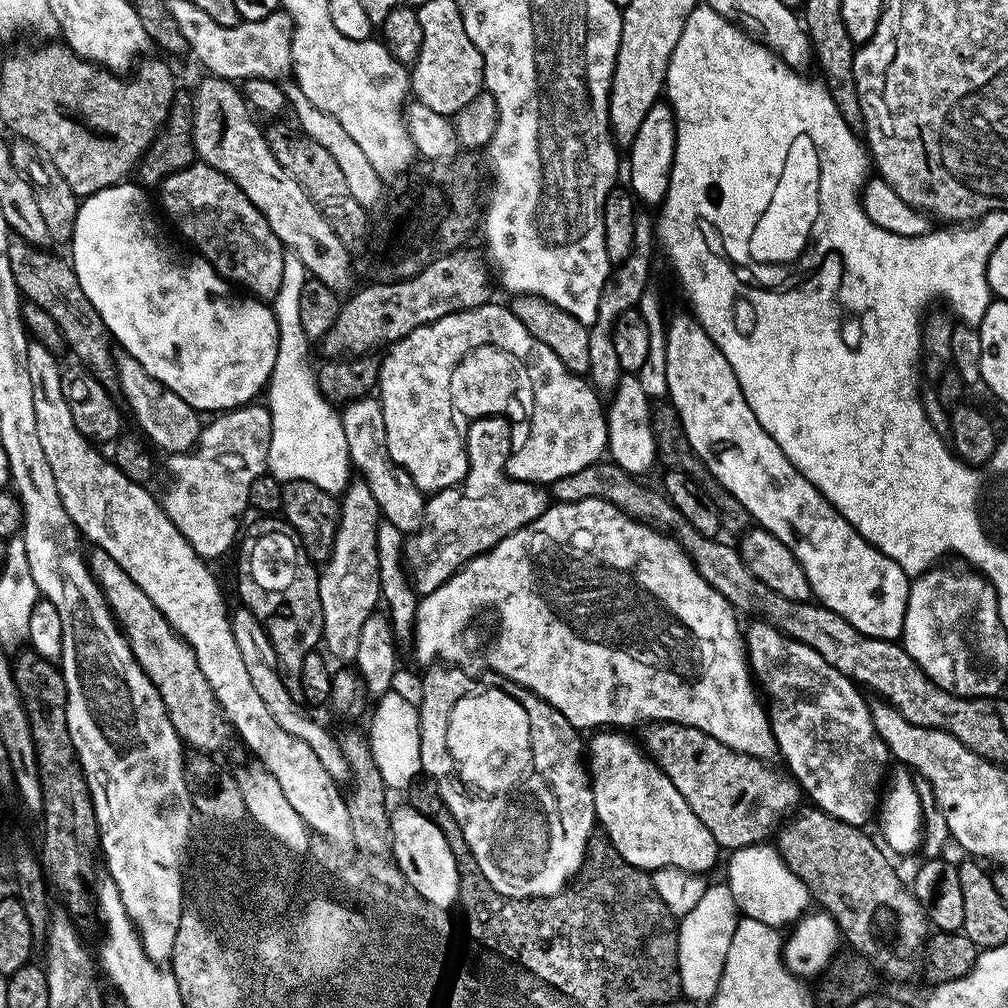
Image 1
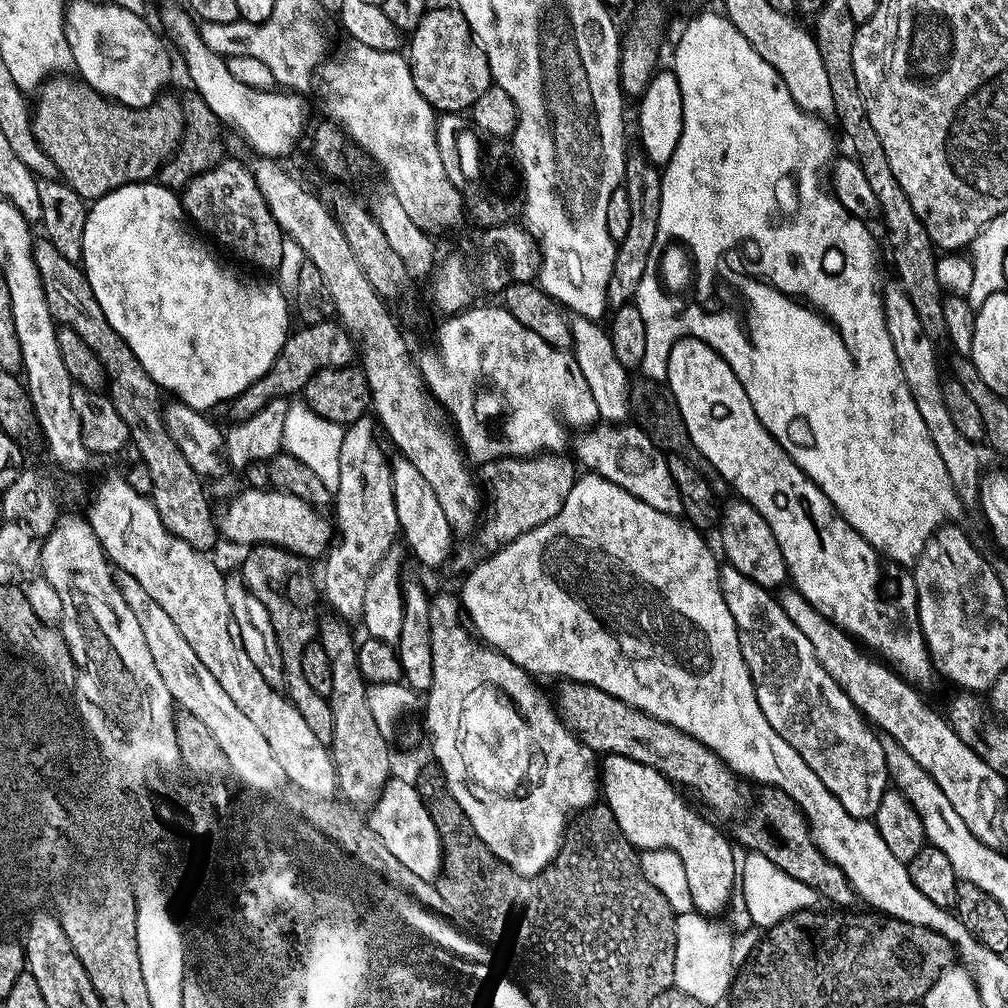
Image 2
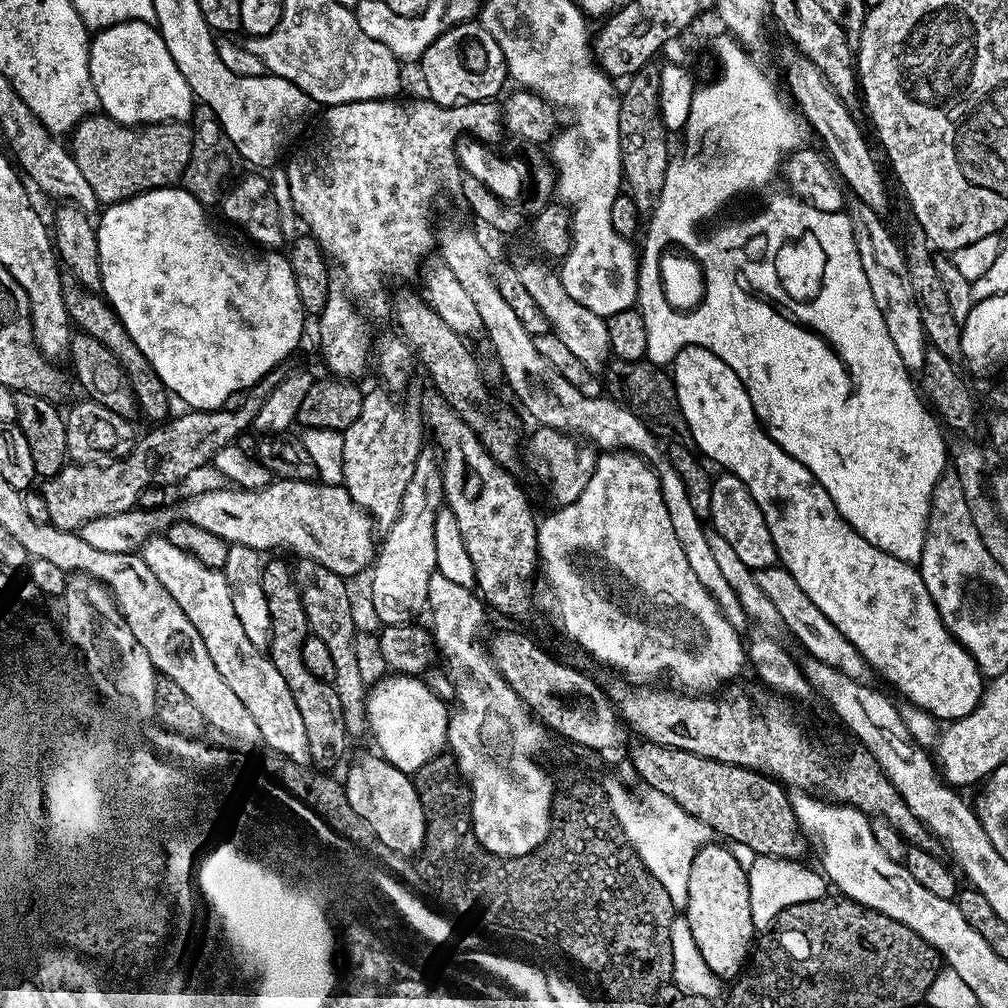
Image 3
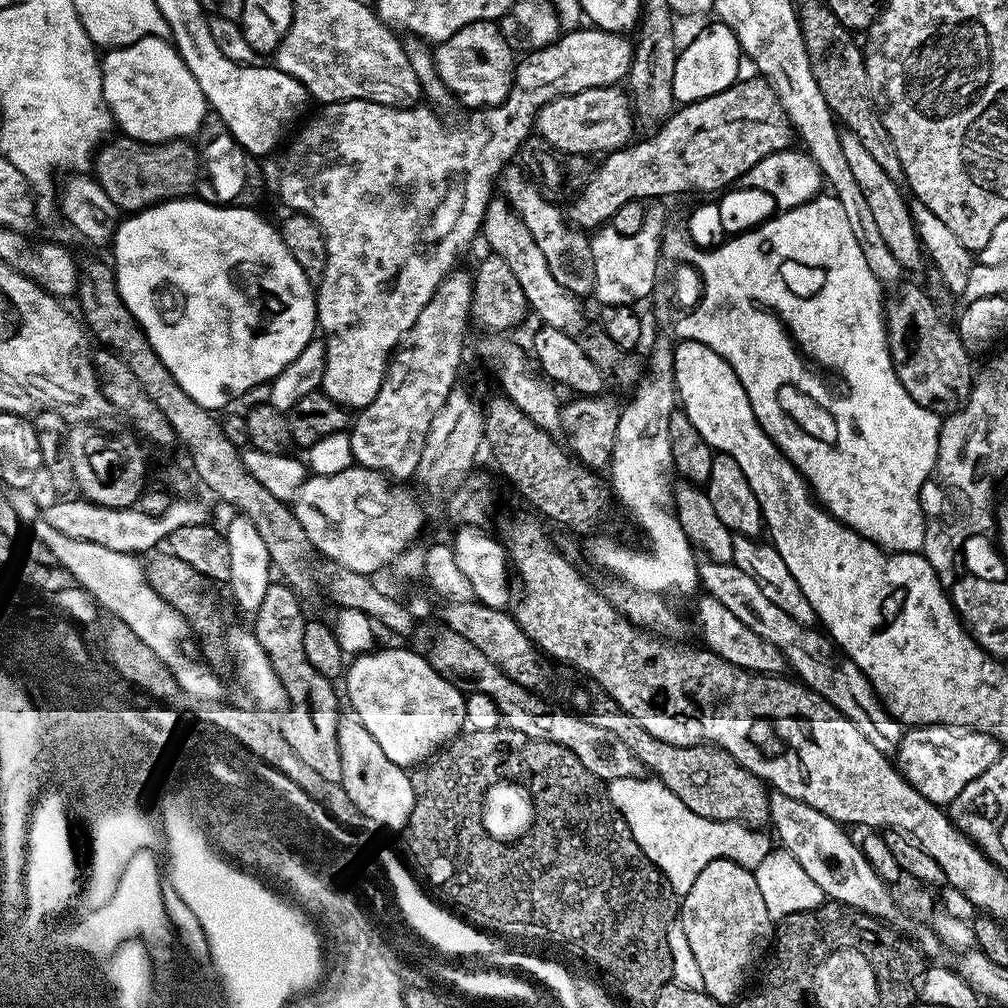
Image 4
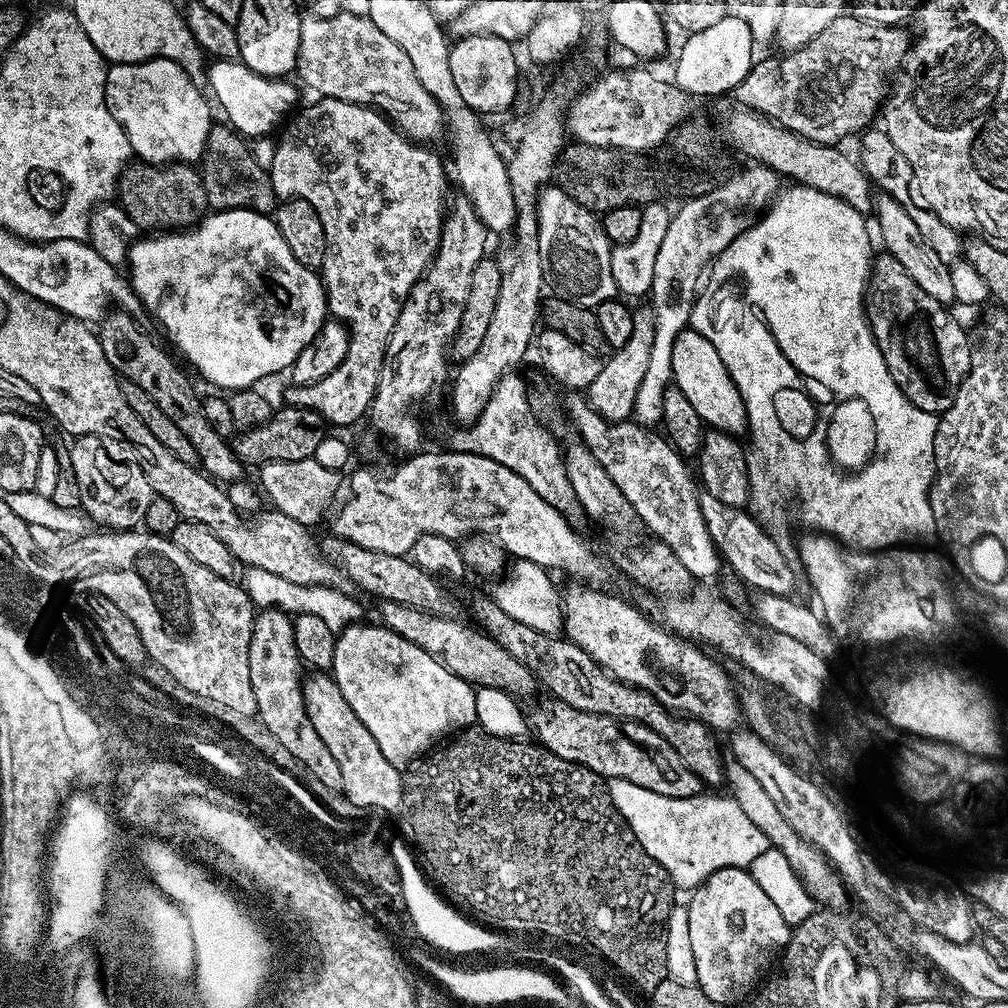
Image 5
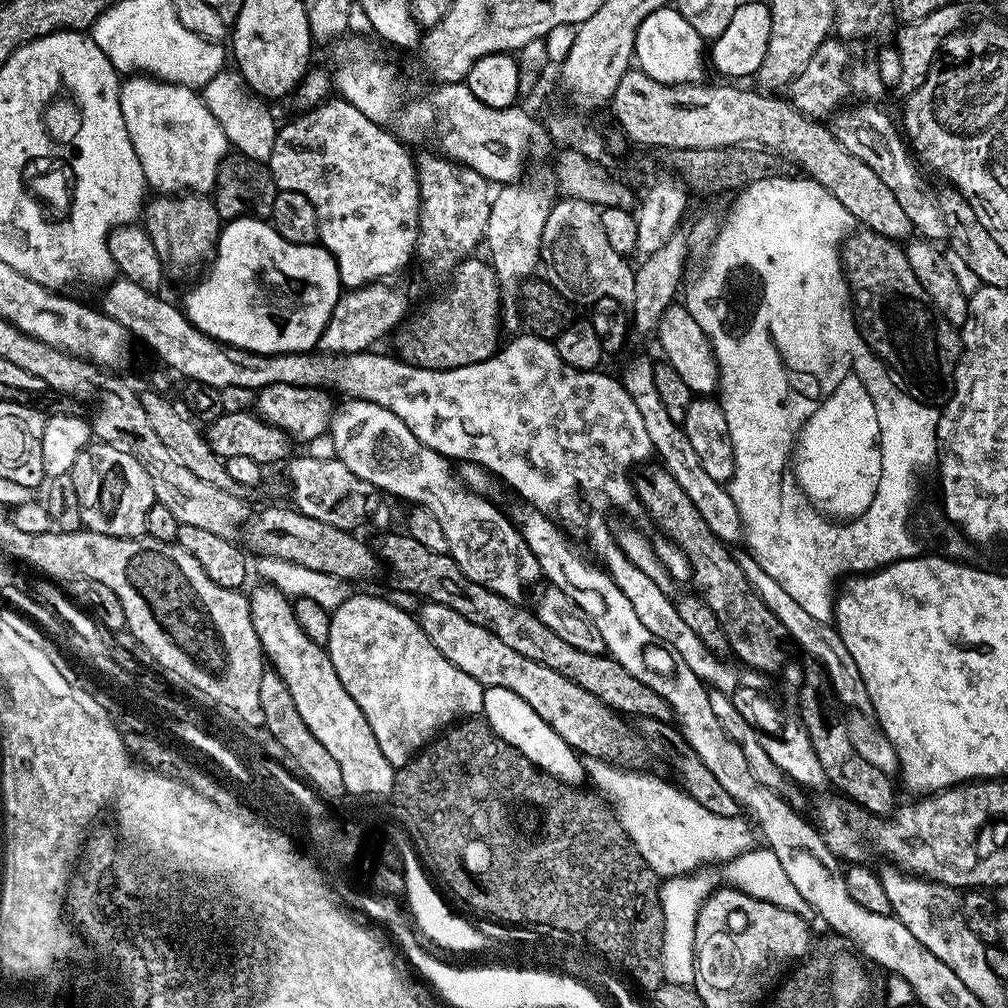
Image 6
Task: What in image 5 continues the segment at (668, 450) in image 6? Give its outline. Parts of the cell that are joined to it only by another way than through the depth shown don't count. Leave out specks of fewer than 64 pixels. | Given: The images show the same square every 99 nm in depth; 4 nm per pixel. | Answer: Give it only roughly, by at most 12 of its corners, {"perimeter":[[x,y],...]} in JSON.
{"perimeter":[[700,492],[723,563],[756,592],[793,595],[792,570],[751,511]]}

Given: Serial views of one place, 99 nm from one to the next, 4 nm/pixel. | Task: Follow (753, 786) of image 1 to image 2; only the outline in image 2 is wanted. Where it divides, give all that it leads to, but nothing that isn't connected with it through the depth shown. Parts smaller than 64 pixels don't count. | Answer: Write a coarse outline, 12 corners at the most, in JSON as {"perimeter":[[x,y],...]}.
{"perimeter":[[589,684],[554,707],[591,752],[656,768],[720,816],[741,777],[690,734]]}

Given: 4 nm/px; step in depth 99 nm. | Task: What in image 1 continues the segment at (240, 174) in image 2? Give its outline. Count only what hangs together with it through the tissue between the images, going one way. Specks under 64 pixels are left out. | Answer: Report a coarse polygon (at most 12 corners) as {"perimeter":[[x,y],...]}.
{"perimeter":[[226,174],[158,185],[168,220],[229,285],[271,302],[286,249]]}

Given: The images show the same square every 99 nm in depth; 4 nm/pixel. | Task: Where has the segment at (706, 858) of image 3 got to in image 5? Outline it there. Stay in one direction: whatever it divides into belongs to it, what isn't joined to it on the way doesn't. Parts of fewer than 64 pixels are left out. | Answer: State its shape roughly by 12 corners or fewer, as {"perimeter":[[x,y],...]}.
{"perimeter":[[751,871],[687,902],[696,984],[728,1006],[777,963],[793,925]]}

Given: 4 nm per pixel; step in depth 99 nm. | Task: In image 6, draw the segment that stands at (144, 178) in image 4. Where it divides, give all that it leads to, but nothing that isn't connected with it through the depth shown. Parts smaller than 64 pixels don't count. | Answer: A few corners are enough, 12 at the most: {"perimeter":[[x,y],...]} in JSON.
{"perimeter":[[199,192],[156,194],[142,226],[171,275],[199,273],[222,221]]}

